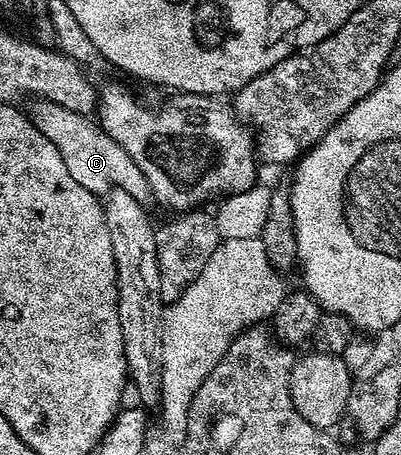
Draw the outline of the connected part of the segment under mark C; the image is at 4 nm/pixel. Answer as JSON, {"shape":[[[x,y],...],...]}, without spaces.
{"shape":[[[36,99],[29,111],[29,119],[35,129],[59,152],[76,182],[81,182],[85,190],[96,194],[106,194],[114,188],[129,193],[132,199],[143,202],[148,199],[147,183],[133,166],[133,162],[120,150],[115,142],[108,139],[106,133],[101,131],[94,123],[91,124],[86,115],[65,110],[48,100]]]}

